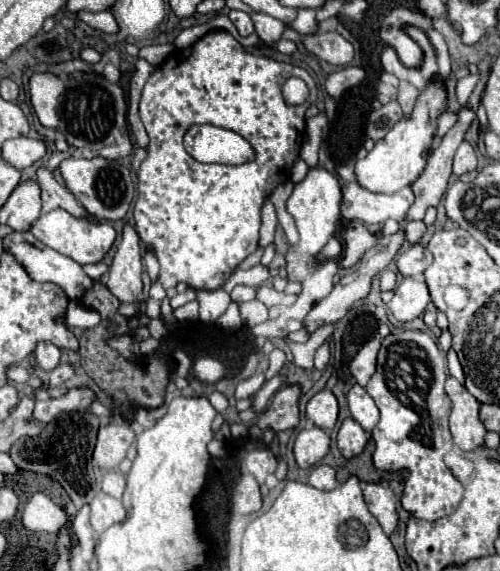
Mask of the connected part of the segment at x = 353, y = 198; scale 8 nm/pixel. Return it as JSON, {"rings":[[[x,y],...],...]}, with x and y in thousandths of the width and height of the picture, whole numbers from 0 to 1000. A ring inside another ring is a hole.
{"rings":[[[698,320],[686,331],[682,380],[690,387],[722,387],[730,394],[762,394],[774,384],[802,387],[810,384],[810,373],[822,363],[822,356],[822,327],[810,327],[782,342],[766,342],[742,338],[718,320]]]}

